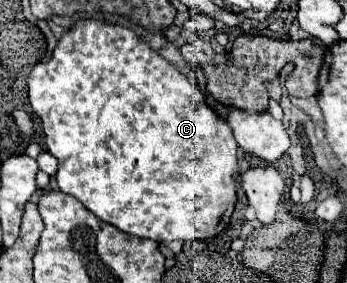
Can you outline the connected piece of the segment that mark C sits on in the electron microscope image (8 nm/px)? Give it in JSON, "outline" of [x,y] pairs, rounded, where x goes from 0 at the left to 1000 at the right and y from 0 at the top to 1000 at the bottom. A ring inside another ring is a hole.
{"outline":[[[222,71],[216,92],[199,99],[164,148],[147,212],[104,226],[84,261],[89,382],[118,417],[135,537],[147,537],[170,565],[170,601],[159,622],[170,671],[222,700],[285,777],[343,806],[360,827],[473,859],[504,901],[522,890],[530,855],[594,848],[643,820],[654,792],[637,792],[637,770],[654,742],[677,742],[683,714],[683,502],[671,495],[671,466],[648,438],[648,424],[597,367],[597,332],[602,325],[579,325],[504,226],[481,219],[464,191],[452,191],[418,134],[406,134],[366,92],[320,85],[303,71]]]}

